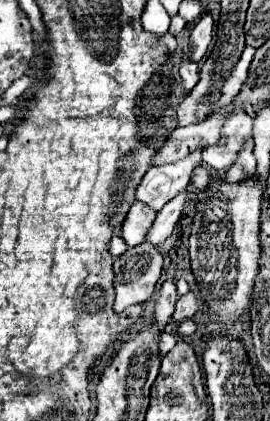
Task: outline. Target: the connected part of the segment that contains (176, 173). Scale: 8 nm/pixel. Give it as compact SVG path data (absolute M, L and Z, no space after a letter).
M196 149L176 163L150 167L136 187L136 199L150 205L154 211L160 211L170 199L174 199L180 191L188 187L192 169L202 161L200 153L202 149Z

